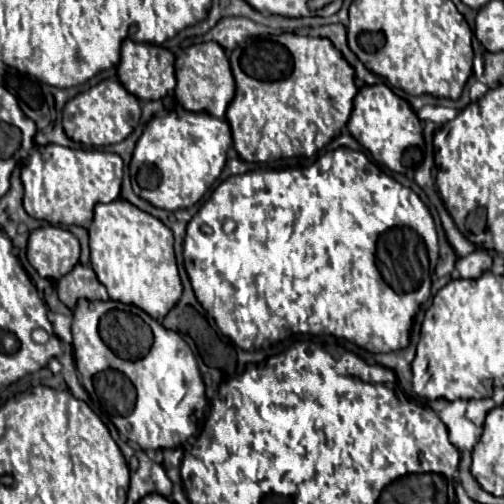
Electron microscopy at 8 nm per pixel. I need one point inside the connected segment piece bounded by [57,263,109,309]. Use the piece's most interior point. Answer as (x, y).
(82, 282)

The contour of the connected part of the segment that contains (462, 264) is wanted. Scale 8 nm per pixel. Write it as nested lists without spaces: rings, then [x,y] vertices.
[[[473,251],[473,253],[469,253],[467,257],[457,259],[455,269],[459,271],[459,275],[461,275],[463,279],[477,279],[483,271],[491,269],[491,263],[493,263],[493,259],[491,259],[489,253]]]

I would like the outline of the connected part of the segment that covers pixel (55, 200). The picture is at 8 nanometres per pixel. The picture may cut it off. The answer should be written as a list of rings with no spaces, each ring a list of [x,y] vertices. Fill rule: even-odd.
[[[63,145],[37,147],[27,165],[21,169],[25,187],[25,211],[51,225],[81,225],[89,227],[97,203],[111,203],[119,197],[123,177],[123,161],[117,153],[99,149],[69,149]]]

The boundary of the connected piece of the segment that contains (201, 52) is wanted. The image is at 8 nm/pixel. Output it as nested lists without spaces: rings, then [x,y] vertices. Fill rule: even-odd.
[[[209,41],[185,49],[185,53],[177,57],[175,75],[177,75],[175,97],[187,111],[205,111],[213,117],[221,119],[225,117],[225,109],[235,95],[235,81],[229,67],[229,59],[219,43]]]

